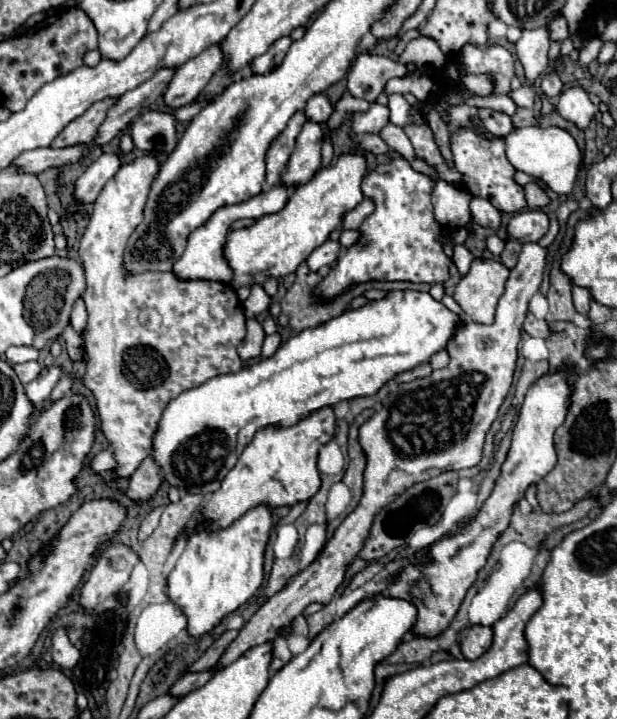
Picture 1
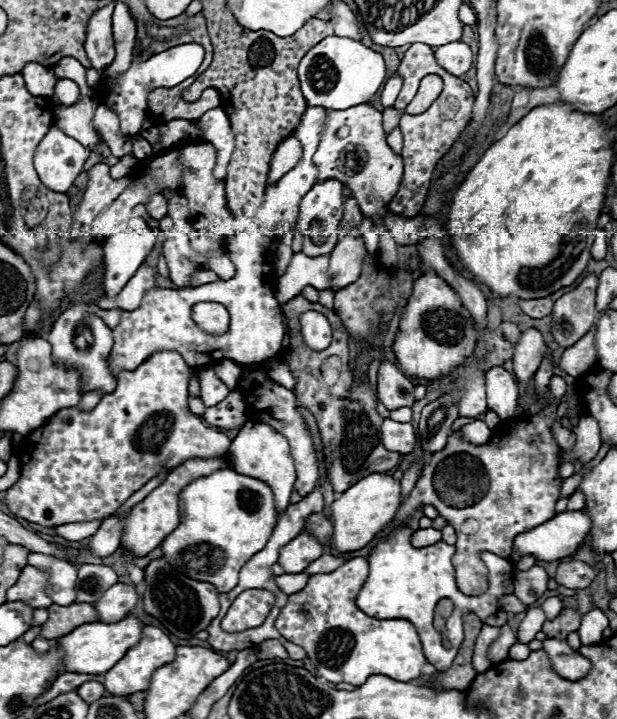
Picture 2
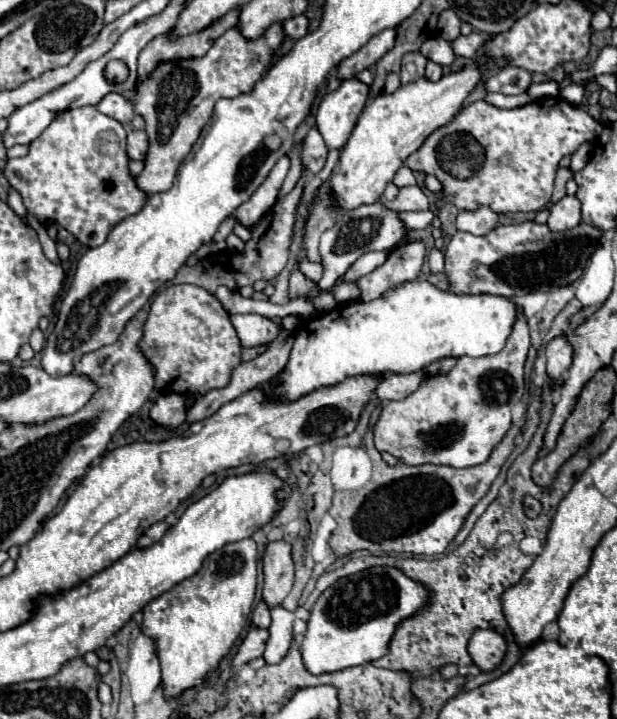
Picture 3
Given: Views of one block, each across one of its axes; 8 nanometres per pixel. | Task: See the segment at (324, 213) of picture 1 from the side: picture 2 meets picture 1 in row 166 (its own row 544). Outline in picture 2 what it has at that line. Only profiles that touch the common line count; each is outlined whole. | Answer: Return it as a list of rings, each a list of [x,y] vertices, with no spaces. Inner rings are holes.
[[[370,474],[340,496],[342,498],[334,500],[330,506],[334,532],[330,536],[328,548],[334,548],[338,552],[354,552],[364,548],[394,518],[396,510],[400,508],[400,482],[386,474]]]

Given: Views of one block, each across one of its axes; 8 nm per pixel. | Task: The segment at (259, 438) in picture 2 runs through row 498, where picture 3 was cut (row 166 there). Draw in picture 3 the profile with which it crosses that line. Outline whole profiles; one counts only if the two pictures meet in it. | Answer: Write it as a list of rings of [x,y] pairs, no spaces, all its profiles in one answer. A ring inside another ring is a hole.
[[[282,156],[276,162],[276,166],[270,170],[266,182],[252,194],[252,198],[248,202],[238,206],[238,210],[234,212],[234,218],[238,224],[252,228],[262,216],[266,216],[270,212],[270,208],[276,204],[276,196],[286,178],[288,168],[290,168],[290,160],[288,160],[288,156]]]

